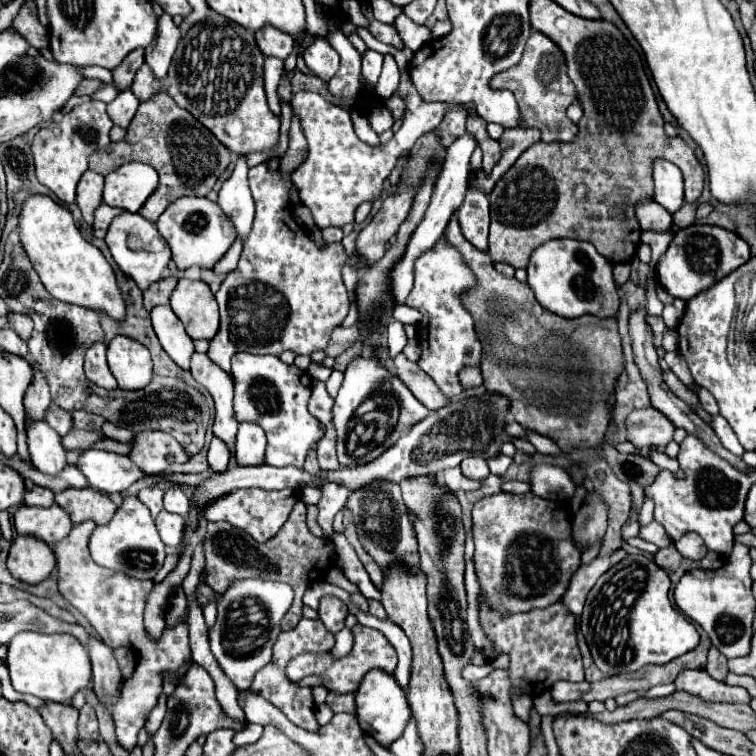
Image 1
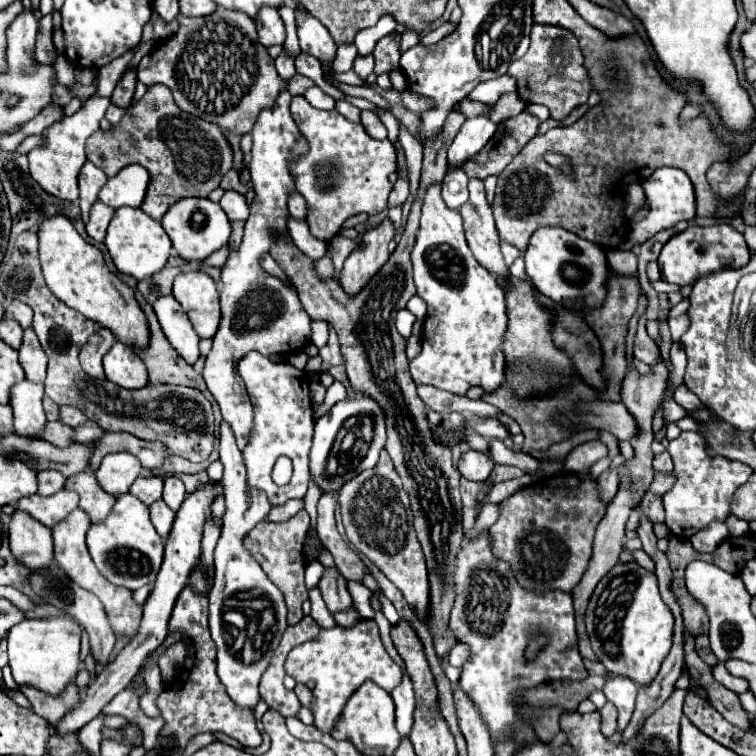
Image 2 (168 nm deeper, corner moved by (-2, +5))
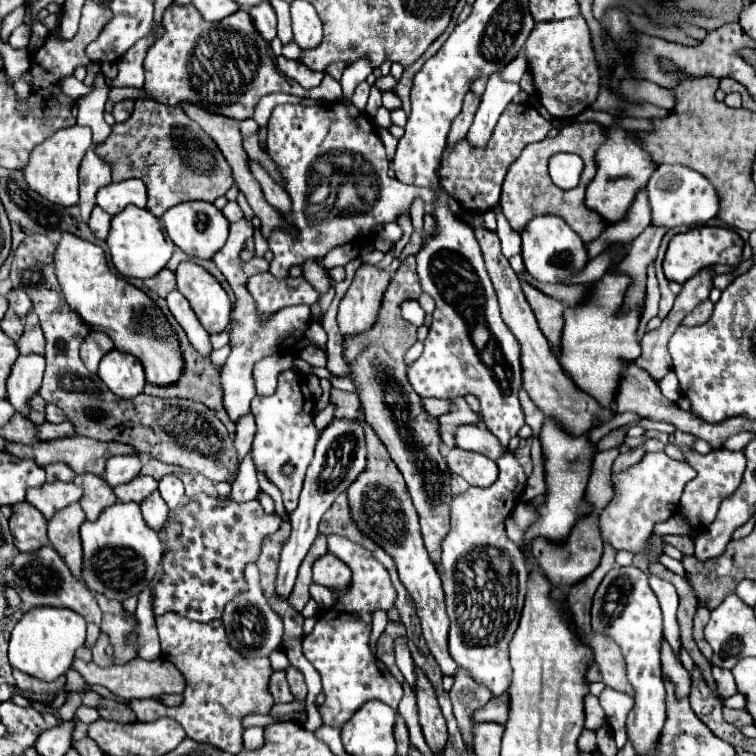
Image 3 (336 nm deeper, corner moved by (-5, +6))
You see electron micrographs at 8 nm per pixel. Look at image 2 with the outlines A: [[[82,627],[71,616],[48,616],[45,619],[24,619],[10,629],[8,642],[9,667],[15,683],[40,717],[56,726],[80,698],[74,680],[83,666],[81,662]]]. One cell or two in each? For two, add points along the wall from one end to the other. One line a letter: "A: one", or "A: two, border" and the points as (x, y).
A: two, border (73, 682), (56, 696), (27, 684), (20, 688)

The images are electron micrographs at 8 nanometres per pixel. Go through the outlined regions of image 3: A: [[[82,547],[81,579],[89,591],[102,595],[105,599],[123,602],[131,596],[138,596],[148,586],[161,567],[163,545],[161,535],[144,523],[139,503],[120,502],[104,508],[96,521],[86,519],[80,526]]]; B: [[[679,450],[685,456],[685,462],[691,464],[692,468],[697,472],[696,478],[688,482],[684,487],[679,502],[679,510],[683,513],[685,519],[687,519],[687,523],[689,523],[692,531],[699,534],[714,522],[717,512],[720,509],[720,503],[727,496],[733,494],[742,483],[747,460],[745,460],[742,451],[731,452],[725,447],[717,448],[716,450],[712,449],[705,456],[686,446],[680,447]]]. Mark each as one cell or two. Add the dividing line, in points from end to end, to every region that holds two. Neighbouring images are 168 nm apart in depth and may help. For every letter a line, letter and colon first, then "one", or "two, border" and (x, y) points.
A: one
B: one

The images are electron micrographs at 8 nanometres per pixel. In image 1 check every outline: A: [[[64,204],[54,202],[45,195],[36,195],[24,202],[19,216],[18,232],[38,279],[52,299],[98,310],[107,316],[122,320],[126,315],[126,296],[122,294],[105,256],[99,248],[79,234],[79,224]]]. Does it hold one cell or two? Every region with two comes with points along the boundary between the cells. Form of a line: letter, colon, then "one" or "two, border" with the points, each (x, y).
A: one

